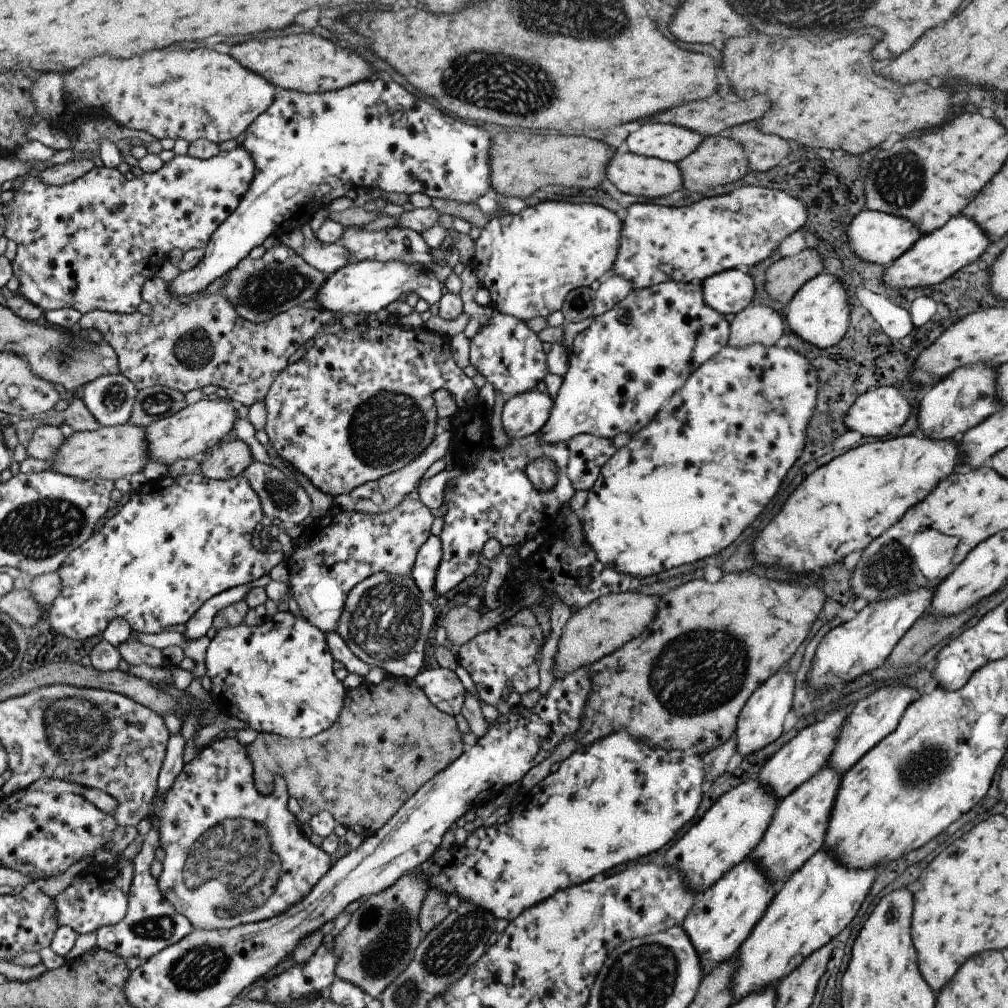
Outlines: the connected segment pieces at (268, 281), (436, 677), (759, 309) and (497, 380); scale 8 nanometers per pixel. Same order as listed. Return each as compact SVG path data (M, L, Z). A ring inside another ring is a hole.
M286 245L270 248L259 259L244 257L228 272L228 280L218 291L236 309L236 312L253 323L265 323L286 312L300 302L317 298L317 292L328 278L321 270L310 266L293 249Z
M443 667L422 670L414 683L428 693L430 702L438 710L452 716L461 712L467 690L453 670Z
M749 304L729 323L727 345L736 348L755 344L774 347L784 336L784 320L782 311L776 308Z
M496 312L469 341L469 361L472 366L486 378L486 382L494 386L495 392L500 392L504 397L511 399L530 392L550 373L547 354L542 349L538 333L530 329L525 321L512 315Z

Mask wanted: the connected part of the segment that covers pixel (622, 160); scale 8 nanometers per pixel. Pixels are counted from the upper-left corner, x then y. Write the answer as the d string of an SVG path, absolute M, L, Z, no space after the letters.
M620 149L613 154L613 158L605 168L604 178L608 178L620 192L633 194L634 196L644 196L644 198L660 198L668 196L671 192L676 192L683 188L682 173L677 163L660 160L656 157L645 157L626 152Z

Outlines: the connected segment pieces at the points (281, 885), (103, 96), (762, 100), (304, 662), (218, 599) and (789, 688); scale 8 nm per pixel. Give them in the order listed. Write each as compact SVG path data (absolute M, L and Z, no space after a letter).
M228 736L201 748L196 758L183 766L165 795L154 797L159 841L165 852L158 886L176 912L188 918L195 929L231 929L281 915L308 895L330 870L332 858L303 831L302 824L289 810L289 799L286 779L275 779L269 793L261 793L256 788L246 745Z
M200 48L200 50L154 50L154 52L146 52L142 56L136 56L136 58L128 58L128 60L116 60L116 58L110 58L110 56L98 56L94 60L88 60L86 64L70 69L70 72L62 74L65 88L65 110L58 118L58 122L52 122L54 126L58 126L60 130L64 130L73 135L73 141L75 134L72 132L72 127L75 121L82 120L83 118L91 118L93 113L104 110L116 124L121 124L134 130L145 130L155 136L157 139L171 138L172 140L178 140L178 138L184 138L188 142L194 142L198 139L206 139L212 141L214 144L220 144L220 142L226 142L226 140L232 140L238 138L242 132L244 132L250 124L254 122L255 118L258 118L270 105L273 104L275 97L276 86L270 84L263 76L258 73L248 70L243 67L232 56L224 56L224 54L218 54L216 50L206 50L206 48Z
M754 96L750 100L742 100L740 102L738 99L734 99L734 102L730 102L729 99L723 98L708 98L708 100L698 100L698 102L690 102L690 104L682 104L682 106L676 106L676 108L670 108L666 112L660 112L652 118L648 118L646 122L656 122L660 124L671 124L678 125L679 127L684 127L704 138L714 135L722 135L726 133L726 130L730 130L734 125L739 125L740 123L754 122L758 120L766 110L770 108L770 98L768 96Z
M278 611L275 615L264 619L262 624L256 626L250 626L244 622L238 626L223 628L217 630L216 635L211 638L205 654L207 676L212 682L210 690L211 702L224 714L244 720L252 730L256 730L258 733L269 732L286 736L286 738L310 738L330 728L330 725L334 724L338 716L340 716L340 711L345 703L347 688L342 685L342 681L335 675L333 669L334 661L335 659L330 652L325 634L313 624L310 624L310 621L306 620L302 615L295 616L290 611Z
M238 585L209 598L185 624L186 630L183 632L185 639L193 641L206 636L206 632L213 626L216 614L223 608L229 607L235 602L246 598L246 594L252 588L249 585Z
M776 672L764 686L760 686L752 698L748 698L746 708L742 708L738 724L735 728L736 750L740 756L748 756L752 752L758 752L761 748L772 744L782 736L784 730L784 720L792 708L792 697L794 690L794 680L792 674L788 672Z

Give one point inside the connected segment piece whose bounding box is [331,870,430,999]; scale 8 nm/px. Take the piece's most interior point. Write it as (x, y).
(378, 943)

